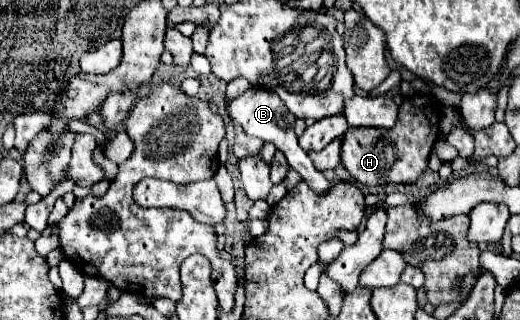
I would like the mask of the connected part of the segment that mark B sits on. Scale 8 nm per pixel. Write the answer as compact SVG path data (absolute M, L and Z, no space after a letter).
M250 87L242 97L234 99L234 101L228 101L226 109L228 109L228 115L232 117L232 121L234 121L236 125L240 125L248 135L258 137L258 139L262 139L264 143L274 143L276 149L280 149L280 151L286 155L288 165L290 165L294 171L298 171L298 173L302 175L302 179L310 185L312 191L316 191L318 195L324 195L324 193L332 187L332 183L324 177L324 173L318 171L318 169L312 165L310 157L308 157L308 155L302 151L302 147L298 145L298 137L296 137L296 133L294 133L294 121L296 121L296 117L288 111L288 107L280 101L280 97L278 97L274 91Z

